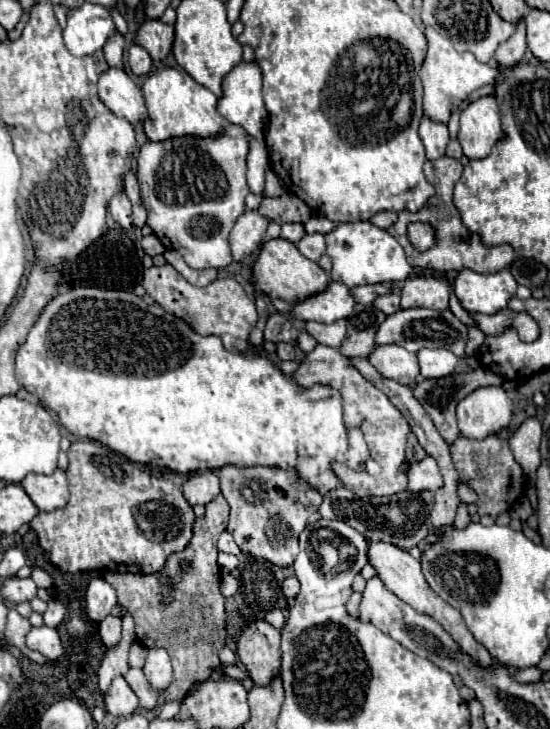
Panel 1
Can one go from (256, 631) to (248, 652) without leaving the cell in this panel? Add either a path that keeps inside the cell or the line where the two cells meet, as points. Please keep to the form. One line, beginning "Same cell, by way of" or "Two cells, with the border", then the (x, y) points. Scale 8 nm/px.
Same cell, by way of (257, 642)

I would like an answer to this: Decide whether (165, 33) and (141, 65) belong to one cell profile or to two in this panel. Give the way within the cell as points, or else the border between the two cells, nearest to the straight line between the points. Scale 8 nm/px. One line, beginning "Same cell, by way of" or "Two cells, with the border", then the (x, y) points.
Two cells, with the border (132, 42), (137, 43), (139, 46), (145, 48), (145, 50), (147, 50), (147, 52), (151, 55), (151, 58), (156, 63)

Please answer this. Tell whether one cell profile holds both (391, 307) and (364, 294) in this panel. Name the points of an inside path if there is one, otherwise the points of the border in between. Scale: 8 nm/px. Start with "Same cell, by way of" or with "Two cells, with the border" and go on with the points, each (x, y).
Two cells, with the border (373, 304), (374, 301), (380, 295), (391, 293), (394, 289)

